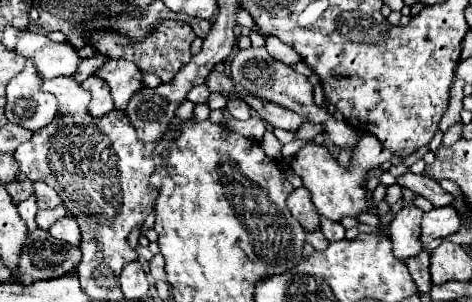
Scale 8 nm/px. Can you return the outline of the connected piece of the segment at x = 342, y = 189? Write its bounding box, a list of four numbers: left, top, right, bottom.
[289,134,395,222]

